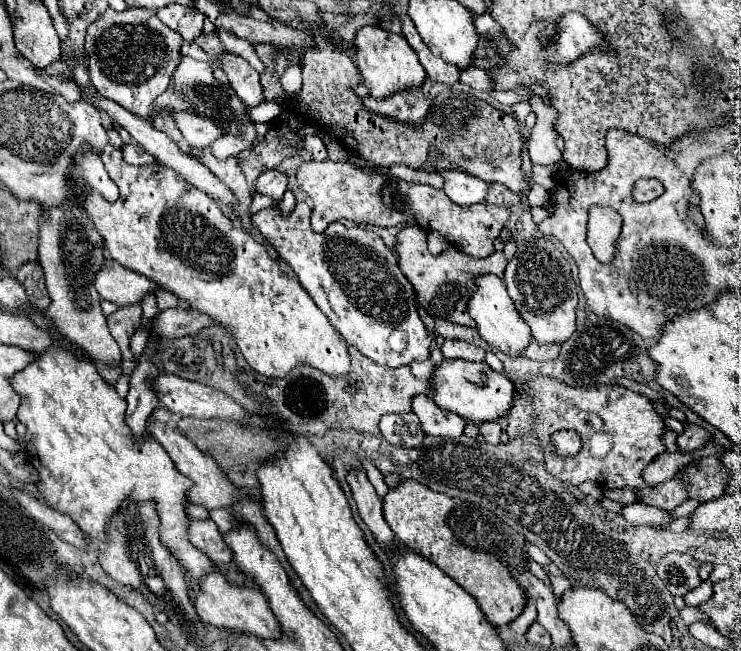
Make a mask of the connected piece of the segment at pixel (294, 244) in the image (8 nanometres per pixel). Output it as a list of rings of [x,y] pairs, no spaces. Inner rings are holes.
[[[296,202],[296,208],[290,216],[282,216],[278,208],[266,208],[252,216],[252,226],[262,234],[262,238],[276,248],[282,260],[286,260],[300,284],[308,290],[316,306],[326,314],[330,324],[342,334],[342,338],[358,348],[364,356],[382,366],[406,366],[414,360],[426,360],[430,356],[430,344],[434,336],[424,330],[422,320],[418,318],[416,294],[410,282],[398,268],[394,252],[382,242],[382,238],[362,226],[344,226],[342,222],[332,222],[326,232],[318,234],[310,228],[312,208],[306,202]]]

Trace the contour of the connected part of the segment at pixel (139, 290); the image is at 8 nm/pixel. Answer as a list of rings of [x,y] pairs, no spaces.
[[[106,258],[98,274],[94,274],[96,290],[102,300],[110,300],[118,306],[132,306],[142,300],[144,294],[154,292],[156,284],[142,274],[122,268],[112,258]]]

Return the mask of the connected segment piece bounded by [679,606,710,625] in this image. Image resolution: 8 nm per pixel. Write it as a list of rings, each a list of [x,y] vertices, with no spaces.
[[[685,606],[681,610],[679,610],[679,613],[684,622],[687,623],[688,625],[693,624],[695,621],[702,621],[706,624],[710,623],[708,622],[708,618],[702,618],[702,615],[697,607]]]

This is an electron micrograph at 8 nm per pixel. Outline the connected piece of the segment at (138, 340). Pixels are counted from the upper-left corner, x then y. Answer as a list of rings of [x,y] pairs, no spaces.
[[[144,328],[142,330],[136,330],[136,334],[130,340],[131,351],[138,357],[143,353],[146,346],[148,346],[148,332],[144,332]]]

